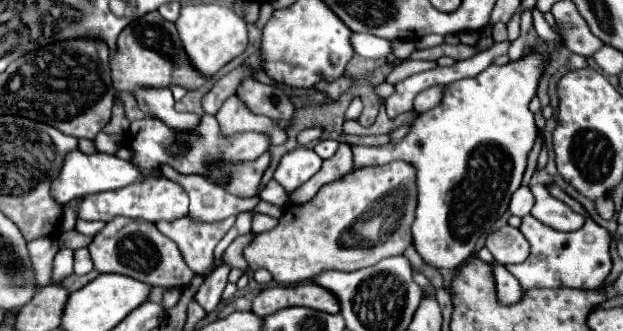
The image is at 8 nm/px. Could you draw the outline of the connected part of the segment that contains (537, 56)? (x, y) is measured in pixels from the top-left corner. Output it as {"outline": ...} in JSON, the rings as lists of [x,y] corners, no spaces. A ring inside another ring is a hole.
{"outline":[[[542,42],[540,48],[530,56],[524,56],[504,66],[492,64],[474,78],[448,84],[442,92],[440,104],[420,114],[410,134],[394,146],[392,144],[380,148],[352,146],[354,154],[352,170],[360,170],[366,166],[382,166],[392,160],[402,160],[416,168],[418,206],[412,222],[412,244],[428,266],[436,270],[454,270],[456,266],[464,264],[474,254],[478,238],[482,234],[492,232],[494,222],[508,210],[508,202],[514,190],[522,184],[526,158],[538,136],[538,128],[534,124],[532,112],[528,110],[528,104],[536,96],[538,80],[552,52],[556,52],[556,46]]]}

